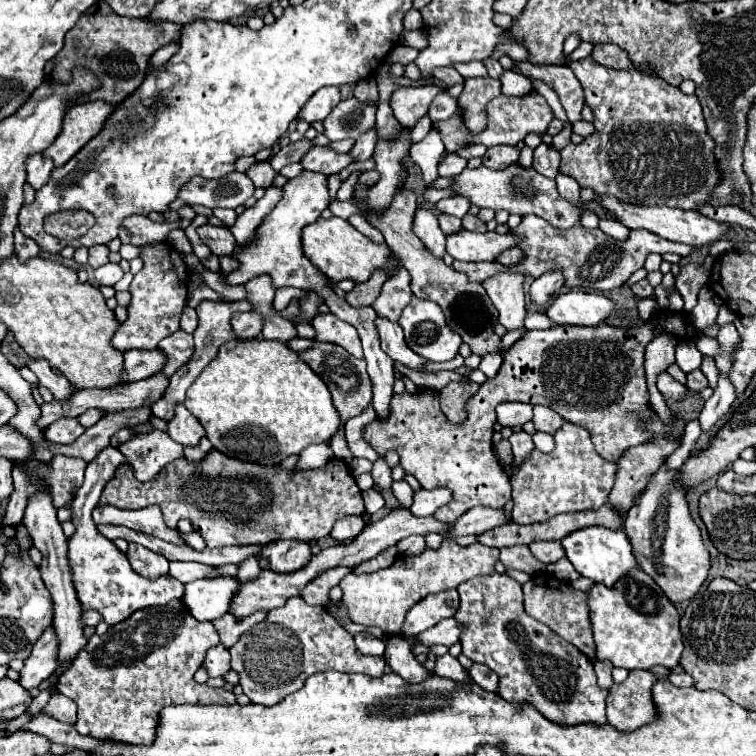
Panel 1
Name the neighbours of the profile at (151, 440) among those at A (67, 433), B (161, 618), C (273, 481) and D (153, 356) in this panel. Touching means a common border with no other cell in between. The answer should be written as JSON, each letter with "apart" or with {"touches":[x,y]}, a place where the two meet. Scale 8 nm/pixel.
{"A":"apart","B":"apart","C":{"touches":[152,477]},"D":"apart"}

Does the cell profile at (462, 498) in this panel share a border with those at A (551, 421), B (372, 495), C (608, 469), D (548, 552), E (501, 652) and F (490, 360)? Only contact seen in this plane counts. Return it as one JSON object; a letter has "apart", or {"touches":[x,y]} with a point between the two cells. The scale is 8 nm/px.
{"A":{"touches":[551,409]},"B":"apart","C":{"touches":[590,440]},"D":"apart","E":"apart","F":{"touches":[499,368]}}

